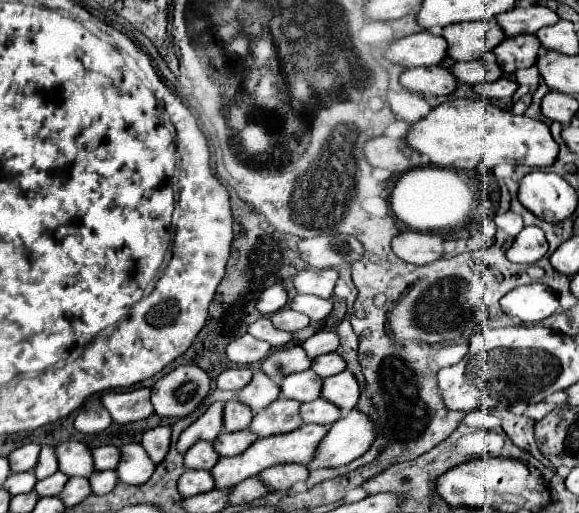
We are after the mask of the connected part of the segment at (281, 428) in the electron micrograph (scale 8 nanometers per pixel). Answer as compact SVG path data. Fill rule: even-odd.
M286 397L276 399L264 411L254 415L250 423L250 431L254 431L258 437L268 437L268 435L280 435L298 429L302 425L300 405L302 403L294 399L286 399Z

